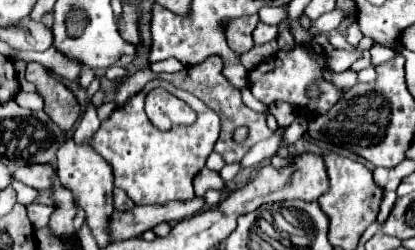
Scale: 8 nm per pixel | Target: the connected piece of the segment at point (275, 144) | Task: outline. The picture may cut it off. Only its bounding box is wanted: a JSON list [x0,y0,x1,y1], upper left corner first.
[241,128,286,169]

